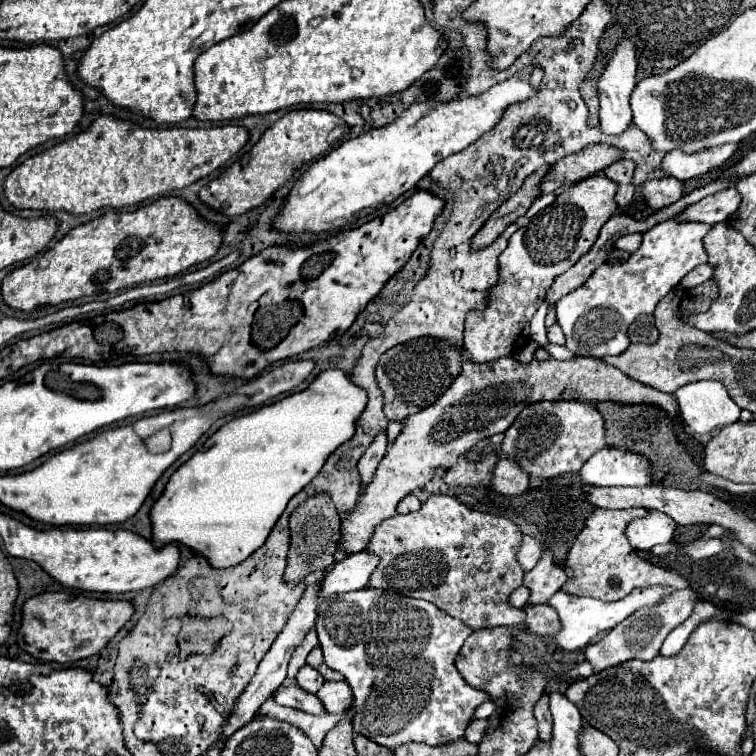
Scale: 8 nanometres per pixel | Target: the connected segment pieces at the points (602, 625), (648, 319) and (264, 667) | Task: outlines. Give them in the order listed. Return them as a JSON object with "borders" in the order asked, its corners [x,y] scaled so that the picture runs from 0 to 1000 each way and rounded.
{"borders":[[[[852,776],[852,779],[841,779],[836,782],[833,787],[828,787],[825,792],[820,795],[810,795],[810,798],[802,798],[802,795],[788,795],[783,790],[762,790],[762,787],[754,787],[754,784],[746,784],[746,782],[738,782],[728,790],[725,800],[730,800],[738,813],[741,813],[741,821],[743,821],[743,835],[725,848],[725,853],[738,853],[738,845],[759,845],[759,843],[788,843],[788,832],[810,832],[815,829],[817,824],[823,824],[831,813],[841,811],[844,806],[852,806],[852,803],[865,803],[865,800],[873,800],[884,787],[894,784],[894,779],[889,776]]],[[[847,417],[831,435],[831,446],[836,454],[865,454],[870,448],[870,435],[865,430],[862,417]]],[[[418,766],[418,769],[410,771],[410,774],[405,774],[405,782],[402,782],[402,787],[397,790],[392,806],[389,806],[386,813],[381,816],[378,827],[373,829],[370,840],[368,840],[365,848],[360,851],[357,861],[354,861],[354,864],[349,866],[349,872],[344,874],[344,882],[341,882],[336,898],[331,901],[331,906],[328,906],[328,909],[323,911],[323,917],[317,919],[312,935],[310,935],[307,948],[304,948],[302,956],[296,959],[294,978],[302,978],[310,967],[315,967],[315,964],[323,962],[328,954],[333,954],[333,948],[336,948],[336,943],[341,940],[341,935],[344,935],[354,922],[360,922],[360,917],[376,903],[376,898],[378,898],[378,882],[381,882],[381,874],[384,874],[389,858],[402,848],[402,843],[407,840],[407,835],[413,832],[413,827],[415,827],[415,821],[418,821],[418,798],[421,798],[421,790],[423,790],[423,766]]]]}

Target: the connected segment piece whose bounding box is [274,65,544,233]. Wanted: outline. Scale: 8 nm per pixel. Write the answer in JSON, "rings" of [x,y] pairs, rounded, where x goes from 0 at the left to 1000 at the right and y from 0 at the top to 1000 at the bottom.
{"rings":[[[698,86],[688,91],[683,99],[675,104],[648,115],[646,120],[627,126],[627,128],[614,128],[603,134],[587,134],[587,136],[550,136],[550,142],[540,142],[534,152],[526,152],[513,168],[500,168],[497,173],[487,173],[471,184],[455,187],[447,197],[442,197],[437,205],[426,208],[418,213],[386,247],[376,276],[370,284],[362,290],[362,300],[370,306],[434,306],[452,300],[455,295],[471,292],[474,287],[489,284],[495,276],[503,276],[508,271],[516,271],[524,266],[532,255],[545,250],[561,231],[566,231],[574,218],[582,210],[590,210],[593,205],[601,205],[619,192],[624,192],[635,179],[646,176],[656,163],[661,160],[661,152],[677,139],[677,136],[690,136],[701,131],[709,120],[714,120],[714,110],[720,91]]]}

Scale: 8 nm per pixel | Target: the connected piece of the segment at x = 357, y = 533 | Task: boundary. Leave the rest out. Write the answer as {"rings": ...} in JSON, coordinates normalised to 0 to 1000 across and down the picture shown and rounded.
{"rings":[[[667,472],[651,480],[614,478],[611,493],[593,512],[587,522],[577,528],[561,544],[542,549],[526,581],[513,591],[503,610],[492,639],[479,649],[463,684],[452,692],[452,724],[460,731],[484,726],[495,697],[508,687],[524,681],[524,668],[532,657],[553,644],[561,644],[579,618],[595,620],[611,599],[653,573],[667,573],[683,554],[683,549],[706,530],[714,528],[765,528],[765,530],[815,530],[815,533],[862,533],[884,544],[886,552],[897,546],[892,522],[873,520],[862,512],[831,501],[812,485],[794,480],[786,472],[762,472],[757,478],[704,478],[698,483],[685,480],[680,472]]]}

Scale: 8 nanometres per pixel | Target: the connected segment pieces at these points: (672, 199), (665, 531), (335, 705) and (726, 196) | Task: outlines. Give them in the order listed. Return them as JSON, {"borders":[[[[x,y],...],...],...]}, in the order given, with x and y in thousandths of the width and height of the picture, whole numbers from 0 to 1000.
{"borders":[[[[892,234],[862,237],[862,239],[852,242],[852,261],[854,261],[857,271],[868,279],[868,276],[884,274],[884,271],[894,269],[897,263],[902,263],[902,258],[905,258],[902,250],[905,250],[905,242]]],[[[860,676],[854,687],[840,687],[832,692],[828,708],[839,726],[857,729],[868,721],[881,721],[892,710],[894,692],[870,676]]],[[[431,901],[418,919],[429,930],[434,943],[455,943],[468,930],[468,919],[466,919],[466,914],[463,914],[458,901],[450,901],[450,903]]],[[[966,247],[966,250],[937,258],[929,266],[907,274],[899,284],[894,284],[894,290],[897,292],[952,295],[952,292],[960,292],[974,279],[976,271],[979,271],[979,255],[974,253],[974,247]]]]}

